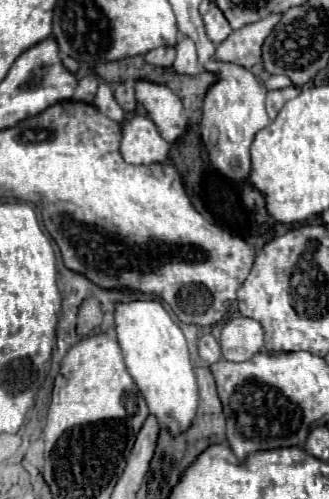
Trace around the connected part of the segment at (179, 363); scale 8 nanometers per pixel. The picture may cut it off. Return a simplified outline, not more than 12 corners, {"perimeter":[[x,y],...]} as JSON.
{"perimeter":[[159,300],[115,306],[125,366],[159,426],[197,410],[181,328]]}

